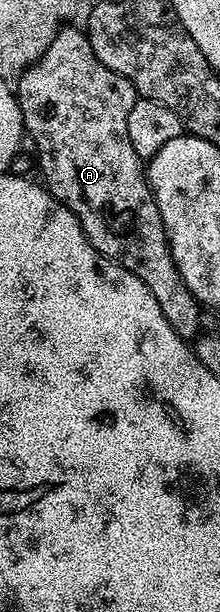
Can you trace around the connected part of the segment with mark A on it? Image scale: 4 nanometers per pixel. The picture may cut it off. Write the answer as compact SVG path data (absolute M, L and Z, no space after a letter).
M63 26L43 56L26 69L17 84L16 95L25 135L34 139L34 148L38 151L36 164L38 168L42 167L41 179L46 191L76 214L88 242L92 242L100 255L124 266L124 270L136 274L136 278L148 286L152 298L160 302L168 326L172 326L182 340L193 341L202 332L204 312L176 270L164 222L146 178L143 157L138 156L136 150L132 150L132 142L128 142L128 110L132 110L136 99L132 82L96 58L90 37L83 29Z

